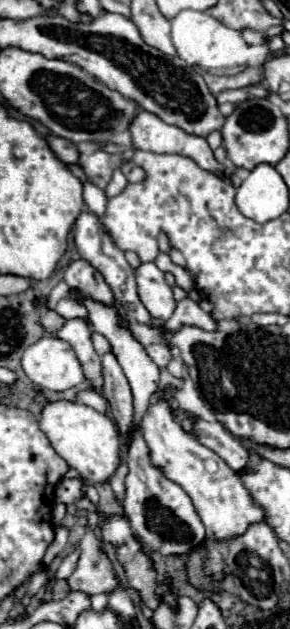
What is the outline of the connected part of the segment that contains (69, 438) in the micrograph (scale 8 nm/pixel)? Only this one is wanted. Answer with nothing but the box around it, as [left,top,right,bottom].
[39,402,121,484]

